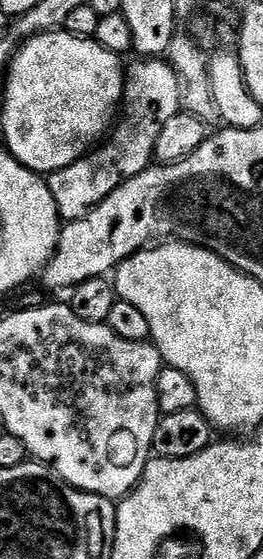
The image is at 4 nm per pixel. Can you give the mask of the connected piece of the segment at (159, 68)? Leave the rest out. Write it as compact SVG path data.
M139 59L136 62L132 69L130 66L126 70L123 78L123 104L105 140L69 167L46 178L49 191L53 195L53 203L57 203L57 211L64 222L81 220L90 209L100 205L109 195L113 195L113 191L117 191L121 183L144 173L152 164L157 138L161 136L161 127L165 127L165 122L173 119L173 115L180 112L181 86L179 77L170 63L163 59Z

